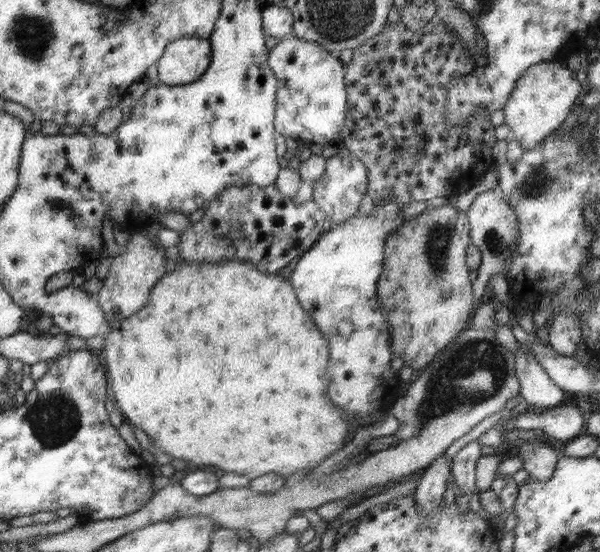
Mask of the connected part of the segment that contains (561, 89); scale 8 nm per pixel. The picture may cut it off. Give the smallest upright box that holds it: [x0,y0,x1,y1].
[503,62,581,150]

